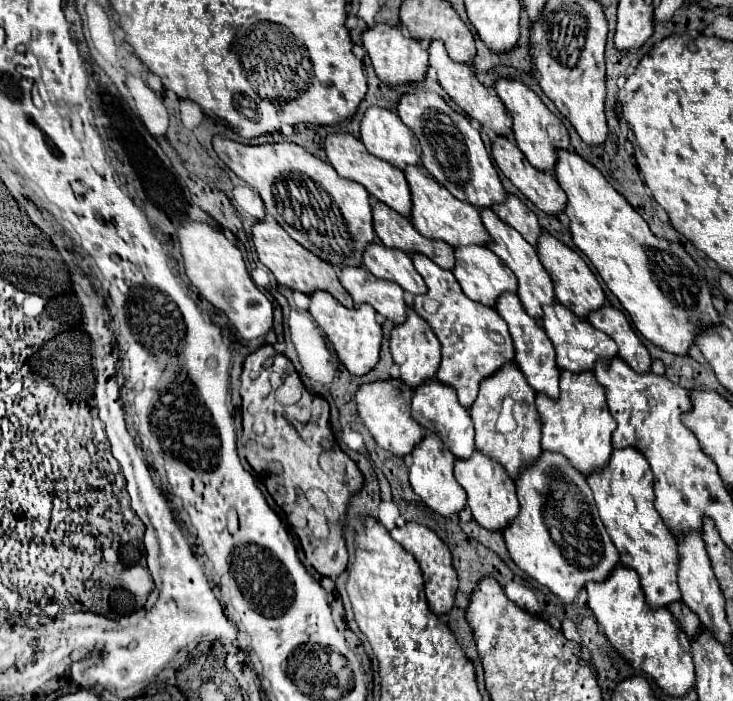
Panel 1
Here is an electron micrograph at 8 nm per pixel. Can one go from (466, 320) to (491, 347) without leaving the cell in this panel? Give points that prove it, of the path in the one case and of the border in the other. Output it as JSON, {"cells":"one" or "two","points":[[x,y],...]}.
{"cells":"one","points":[[474,326]]}

